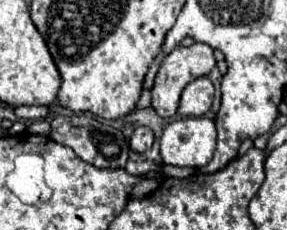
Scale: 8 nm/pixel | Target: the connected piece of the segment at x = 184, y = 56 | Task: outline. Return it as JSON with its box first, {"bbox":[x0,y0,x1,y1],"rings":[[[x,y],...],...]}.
{"bbox":[152,43,216,117],"rings":[[[192,43],[190,47],[182,47],[178,45],[172,53],[168,53],[158,69],[158,75],[156,75],[156,81],[154,81],[154,87],[152,87],[152,107],[156,109],[156,113],[160,117],[172,117],[176,115],[178,111],[178,101],[180,101],[180,93],[182,89],[194,81],[196,77],[202,77],[202,75],[208,75],[216,65],[216,59],[214,59],[214,49],[206,43]]]}

